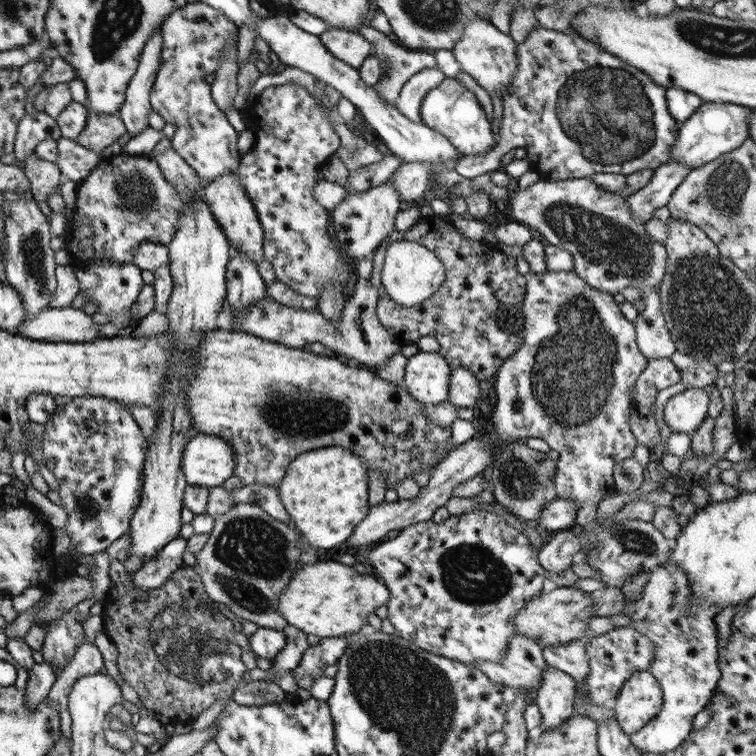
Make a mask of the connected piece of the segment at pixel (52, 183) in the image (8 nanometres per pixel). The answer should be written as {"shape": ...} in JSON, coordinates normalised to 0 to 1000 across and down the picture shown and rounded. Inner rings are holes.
{"shape":[[[45,201],[30,212],[30,216],[33,218],[32,235],[38,246],[37,257],[44,266],[60,266],[70,259],[82,235],[77,220],[61,212],[52,212],[45,206]]]}

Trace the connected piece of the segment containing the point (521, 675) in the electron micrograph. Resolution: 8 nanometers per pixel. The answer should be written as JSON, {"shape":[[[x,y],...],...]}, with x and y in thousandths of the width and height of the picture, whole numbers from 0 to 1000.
{"shape":[[[681,839],[660,877],[631,874],[623,881],[651,903],[679,913],[692,910],[704,919],[724,878],[718,874],[716,856],[705,845]]]}

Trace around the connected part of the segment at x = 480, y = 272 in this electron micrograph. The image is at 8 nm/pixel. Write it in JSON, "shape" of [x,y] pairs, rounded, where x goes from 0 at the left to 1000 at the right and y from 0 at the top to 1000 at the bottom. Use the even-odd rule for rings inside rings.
{"shape":[[[583,286],[557,288],[546,296],[538,307],[525,307],[522,303],[507,315],[504,324],[492,335],[493,353],[487,372],[500,384],[497,405],[497,421],[501,429],[515,439],[519,448],[526,455],[549,454],[557,444],[573,444],[582,455],[581,468],[591,478],[598,488],[611,484],[632,503],[652,499],[656,489],[667,476],[679,468],[690,454],[693,417],[690,415],[690,399],[694,386],[694,369],[681,357],[681,341],[665,337],[659,325],[649,325],[638,319],[620,317],[602,300],[597,300]],[[522,319],[540,319],[554,321],[567,331],[587,354],[586,373],[579,382],[558,401],[536,406],[520,399],[507,384],[503,374],[503,360],[509,329]]]}

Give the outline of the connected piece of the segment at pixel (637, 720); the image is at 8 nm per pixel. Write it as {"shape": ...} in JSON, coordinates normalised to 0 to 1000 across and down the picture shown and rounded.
{"shape":[[[857,888],[840,889],[813,923],[812,951],[827,972],[840,971],[874,937],[874,913]]]}

